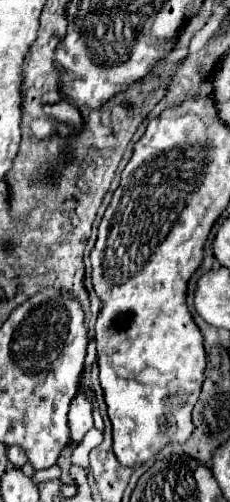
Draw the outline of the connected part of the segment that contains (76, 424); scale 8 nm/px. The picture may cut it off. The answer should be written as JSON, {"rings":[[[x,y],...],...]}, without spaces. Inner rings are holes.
{"rings":[[[79,392],[69,408],[69,430],[71,430],[71,442],[79,444],[85,436],[85,432],[93,426],[93,418],[91,418],[91,410],[93,406],[85,400],[83,392]]]}

